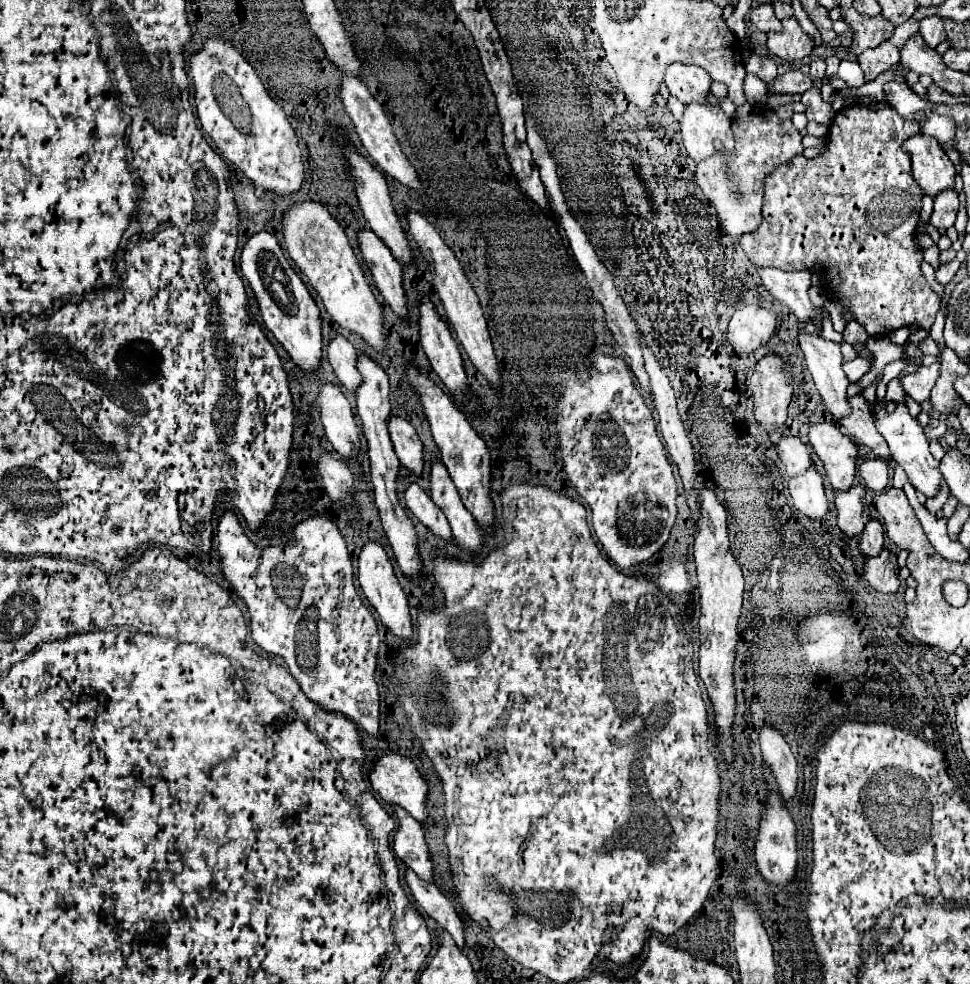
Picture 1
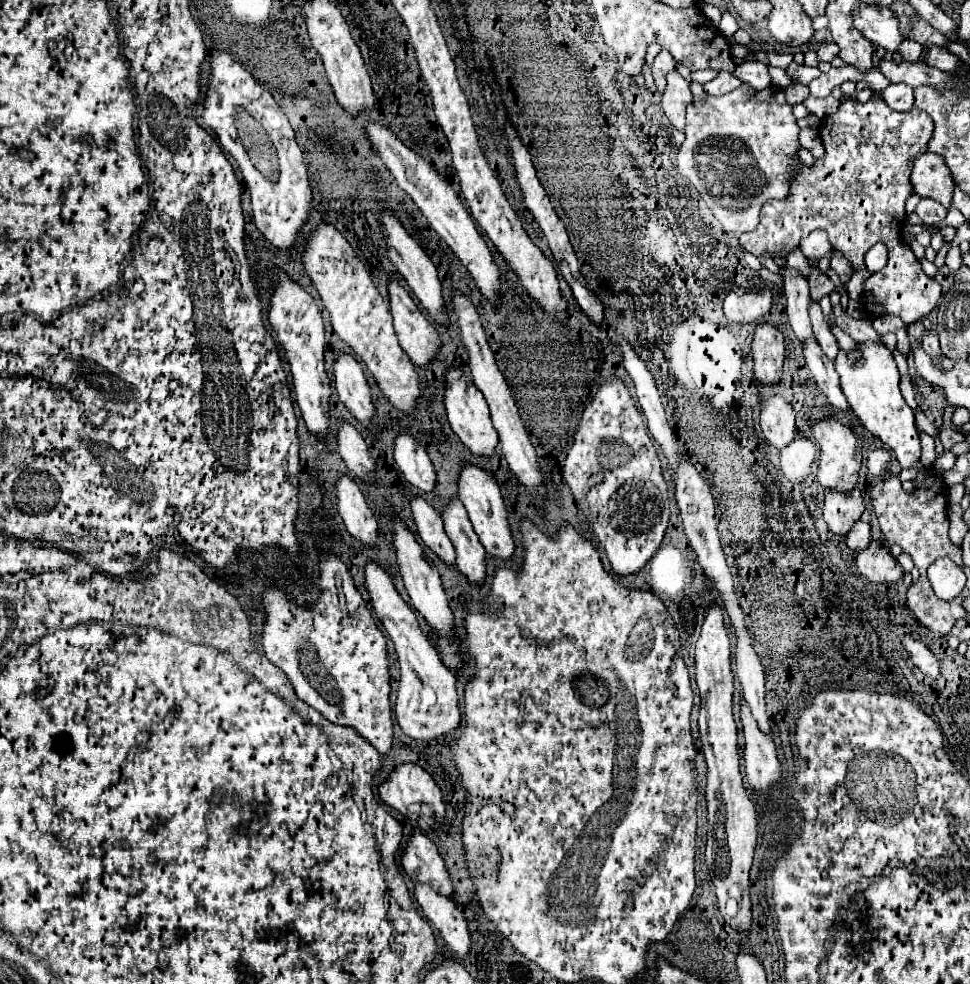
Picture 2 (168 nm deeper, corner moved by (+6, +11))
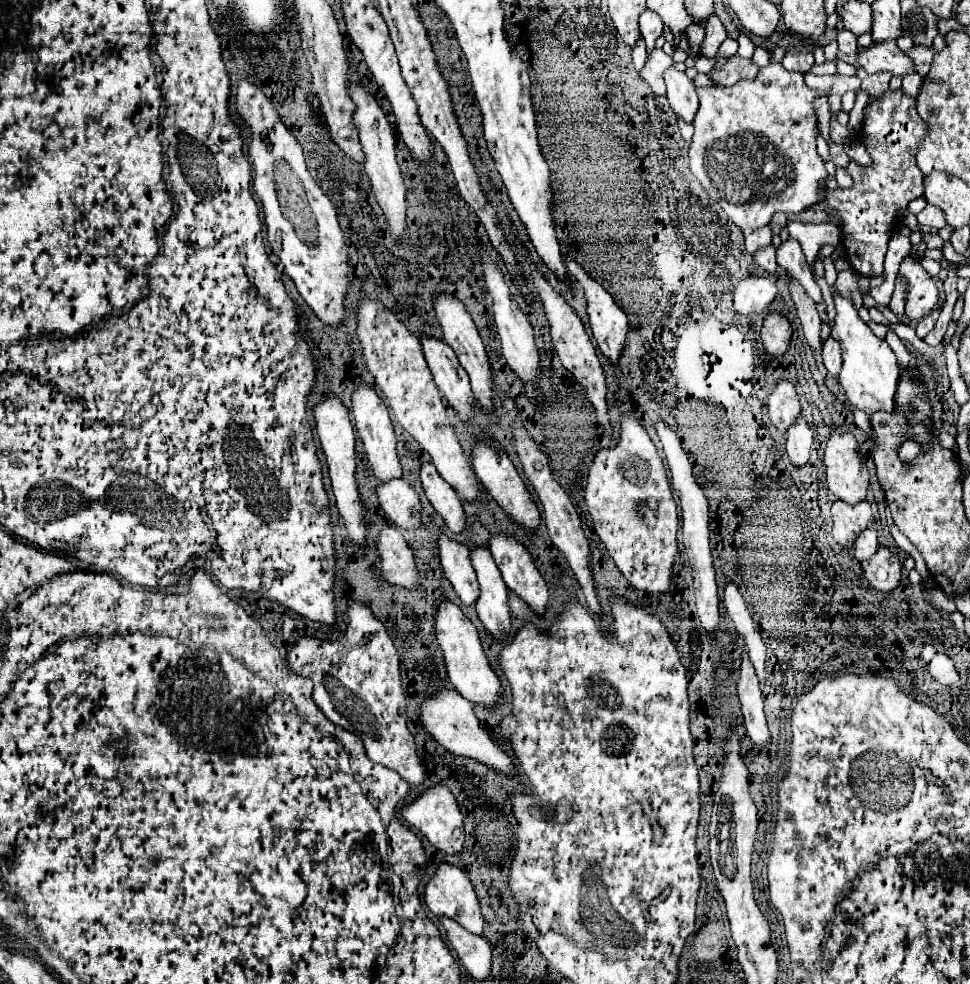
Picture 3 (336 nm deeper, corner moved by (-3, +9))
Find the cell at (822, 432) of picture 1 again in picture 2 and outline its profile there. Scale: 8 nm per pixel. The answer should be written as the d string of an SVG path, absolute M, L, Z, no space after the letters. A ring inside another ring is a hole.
M822 418L816 420L816 424L812 424L812 440L818 446L820 458L818 458L818 482L824 488L834 488L840 492L848 492L854 488L854 484L858 482L858 470L862 466L862 446L858 442L858 438L854 436L854 432L832 418Z

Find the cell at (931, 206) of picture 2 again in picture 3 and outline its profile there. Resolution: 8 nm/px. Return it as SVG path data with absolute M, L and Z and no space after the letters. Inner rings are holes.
M929 204L915 218L917 218L917 222L921 226L929 226L929 228L937 228L937 230L947 226L947 222L943 218L943 212L939 208L935 208L935 206L929 206Z

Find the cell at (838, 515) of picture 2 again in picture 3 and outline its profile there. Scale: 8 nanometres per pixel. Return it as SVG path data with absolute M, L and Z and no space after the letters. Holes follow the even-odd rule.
M835 500L831 506L831 518L833 518L833 538L841 546L849 546L871 524L873 514L867 502L851 506L847 502Z

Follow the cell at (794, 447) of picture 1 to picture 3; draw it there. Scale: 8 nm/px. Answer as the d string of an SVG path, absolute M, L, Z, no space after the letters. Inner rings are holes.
M779 380L773 392L769 394L769 418L771 422L781 430L787 432L787 428L795 422L795 418L801 414L801 402L797 398L795 386L789 380Z

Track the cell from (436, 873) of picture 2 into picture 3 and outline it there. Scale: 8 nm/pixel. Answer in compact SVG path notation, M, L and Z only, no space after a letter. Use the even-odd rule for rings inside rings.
M439 864L435 878L425 888L425 902L435 916L455 920L471 934L483 934L485 922L473 884L457 866Z

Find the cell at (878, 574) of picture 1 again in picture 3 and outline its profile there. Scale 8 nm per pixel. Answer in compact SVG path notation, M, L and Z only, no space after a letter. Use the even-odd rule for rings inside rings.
M879 548L877 554L867 562L865 578L875 590L891 592L899 586L901 578L901 560L887 548Z

